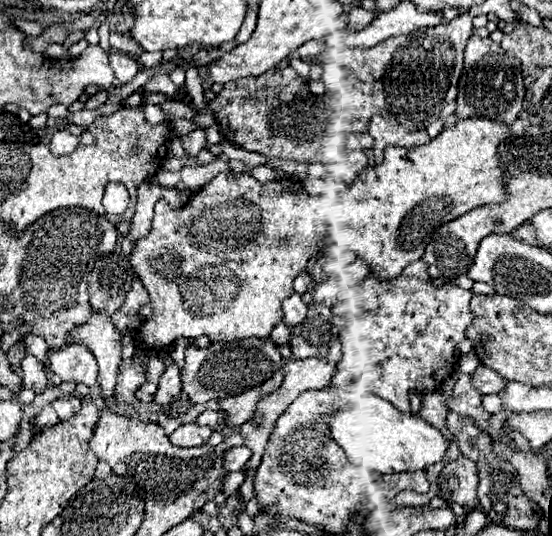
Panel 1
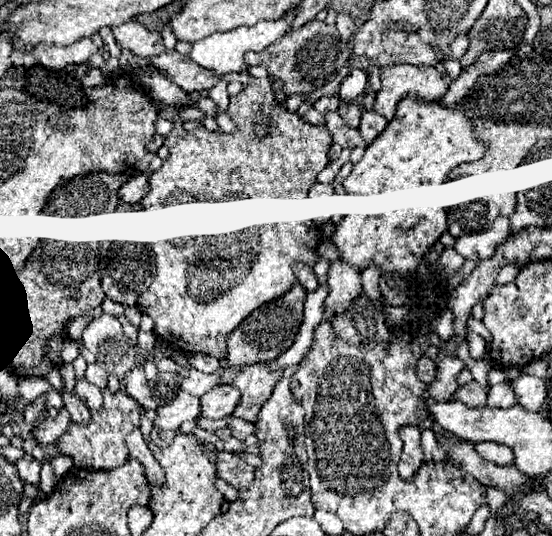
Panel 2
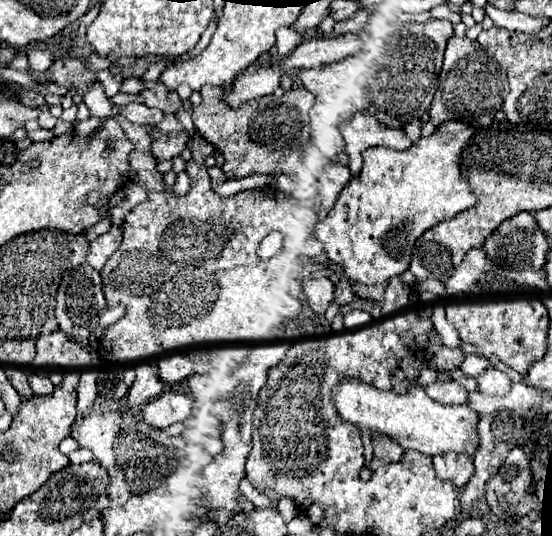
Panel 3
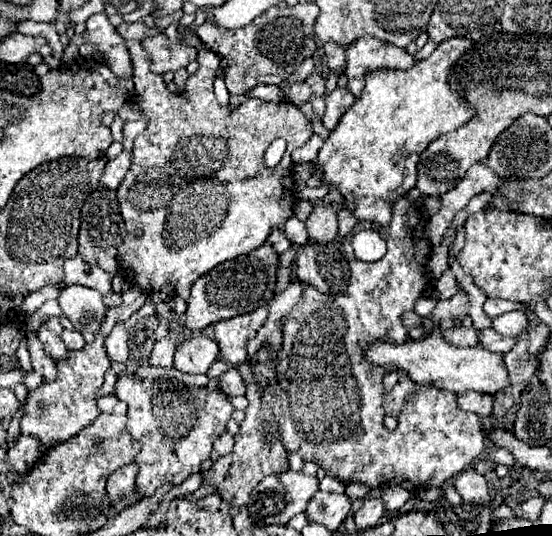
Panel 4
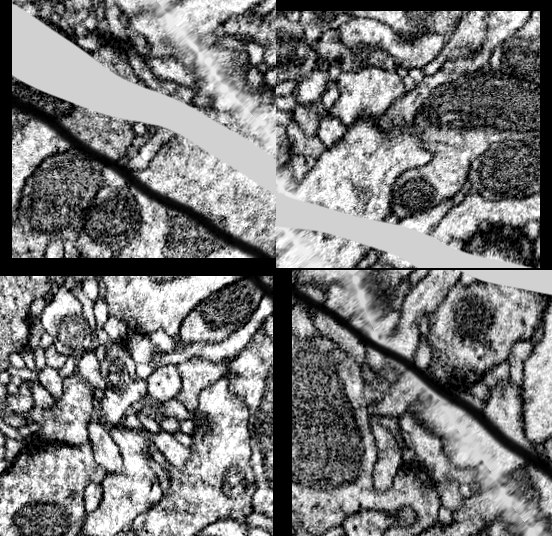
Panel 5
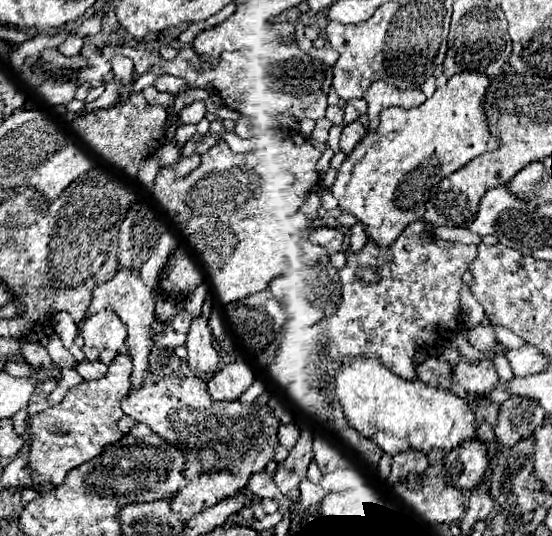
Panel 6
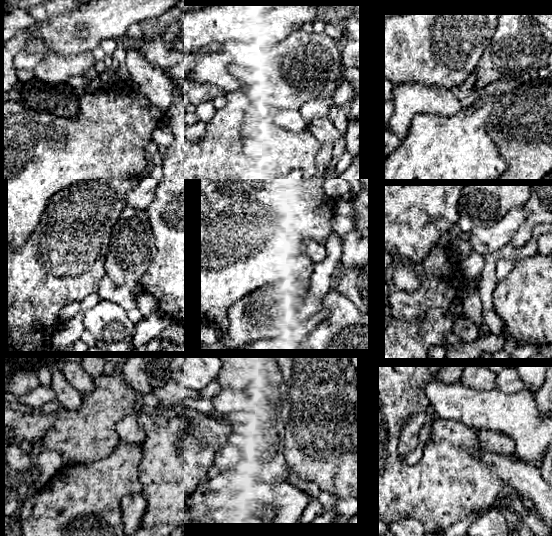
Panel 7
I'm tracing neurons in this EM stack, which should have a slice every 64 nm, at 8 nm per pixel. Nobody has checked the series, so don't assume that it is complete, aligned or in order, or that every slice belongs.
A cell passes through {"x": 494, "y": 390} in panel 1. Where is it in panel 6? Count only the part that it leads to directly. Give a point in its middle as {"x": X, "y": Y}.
{"x": 482, "y": 337}

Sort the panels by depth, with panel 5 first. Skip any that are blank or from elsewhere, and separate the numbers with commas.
5, 2, 7, 4, 3, 6, 1

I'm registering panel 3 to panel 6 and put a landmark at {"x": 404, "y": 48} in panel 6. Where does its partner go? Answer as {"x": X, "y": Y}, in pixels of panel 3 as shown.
{"x": 386, "y": 84}

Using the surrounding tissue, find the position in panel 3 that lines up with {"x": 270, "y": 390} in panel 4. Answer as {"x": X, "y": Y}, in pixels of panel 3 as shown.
{"x": 241, "y": 432}

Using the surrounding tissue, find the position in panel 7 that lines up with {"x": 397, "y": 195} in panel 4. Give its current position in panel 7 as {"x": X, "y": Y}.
{"x": 438, "y": 230}

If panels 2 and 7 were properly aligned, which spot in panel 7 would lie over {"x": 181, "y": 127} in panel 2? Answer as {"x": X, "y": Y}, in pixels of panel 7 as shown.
{"x": 180, "y": 137}

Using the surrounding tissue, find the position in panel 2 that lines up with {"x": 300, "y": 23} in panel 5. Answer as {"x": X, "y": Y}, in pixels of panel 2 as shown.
{"x": 335, "y": 27}

